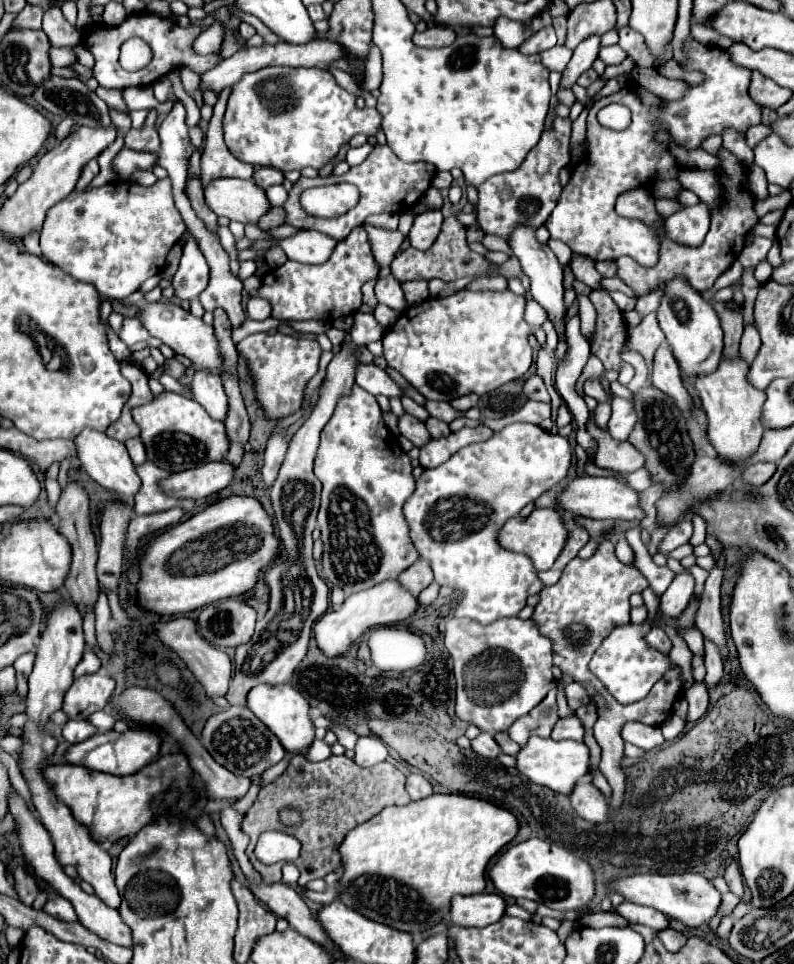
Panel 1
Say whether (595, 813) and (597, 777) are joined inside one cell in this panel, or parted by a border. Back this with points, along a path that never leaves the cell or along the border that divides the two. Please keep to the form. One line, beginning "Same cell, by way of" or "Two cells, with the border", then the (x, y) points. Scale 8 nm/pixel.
Two cells, with the border (588, 775), (592, 784), (609, 800)

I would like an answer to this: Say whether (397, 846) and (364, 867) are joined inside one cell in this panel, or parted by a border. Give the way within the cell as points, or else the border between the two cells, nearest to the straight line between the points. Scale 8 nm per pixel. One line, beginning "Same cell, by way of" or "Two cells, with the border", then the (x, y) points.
Same cell, by way of (377, 852)

